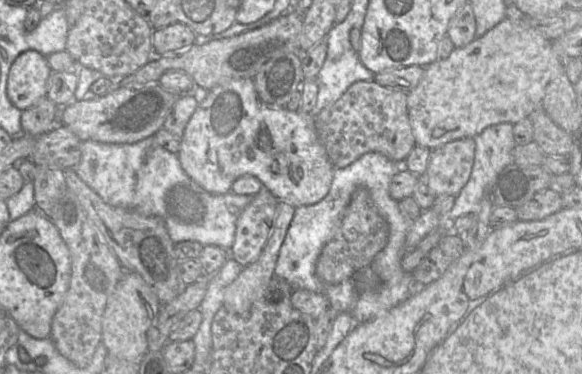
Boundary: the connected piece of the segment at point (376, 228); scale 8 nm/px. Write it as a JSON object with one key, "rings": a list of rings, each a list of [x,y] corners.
{"rings":[[[358,187],[344,211],[336,234],[325,244],[316,263],[316,275],[325,283],[339,284],[368,267],[387,244],[389,225],[379,214],[370,192]]]}

